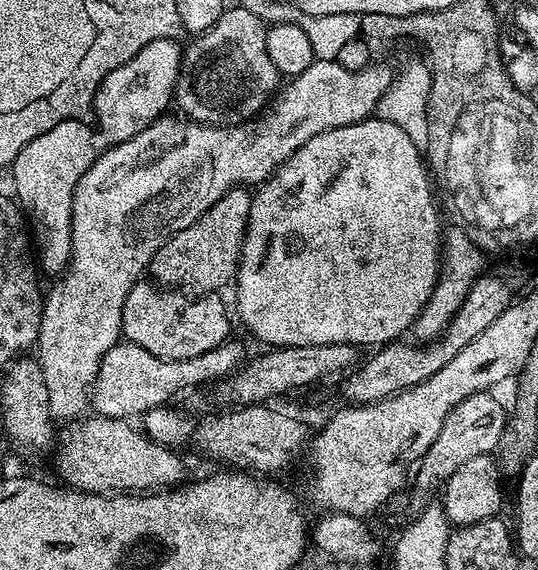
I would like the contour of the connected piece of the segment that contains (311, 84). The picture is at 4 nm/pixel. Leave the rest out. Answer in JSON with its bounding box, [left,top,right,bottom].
[35,59,392,423]

